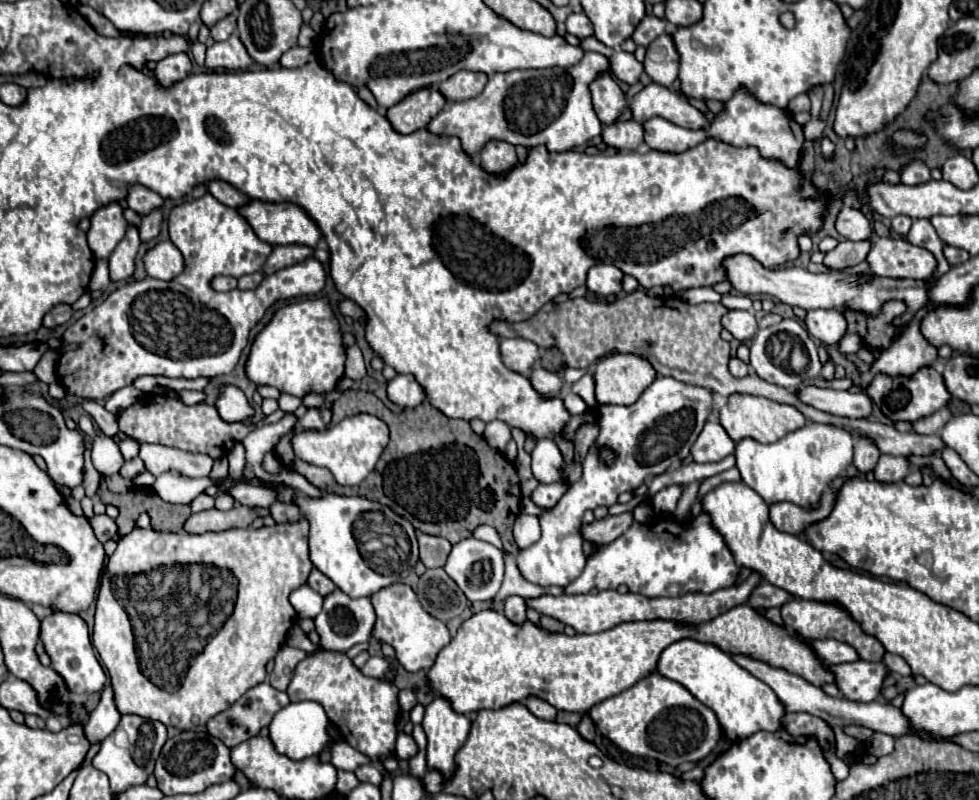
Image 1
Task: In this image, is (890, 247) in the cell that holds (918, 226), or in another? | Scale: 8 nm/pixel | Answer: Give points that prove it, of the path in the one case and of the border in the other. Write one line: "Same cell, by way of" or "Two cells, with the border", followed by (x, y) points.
Two cells, with the border (905, 237), (910, 244), (929, 250), (933, 257), (936, 258), (937, 266), (934, 273), (924, 281)

